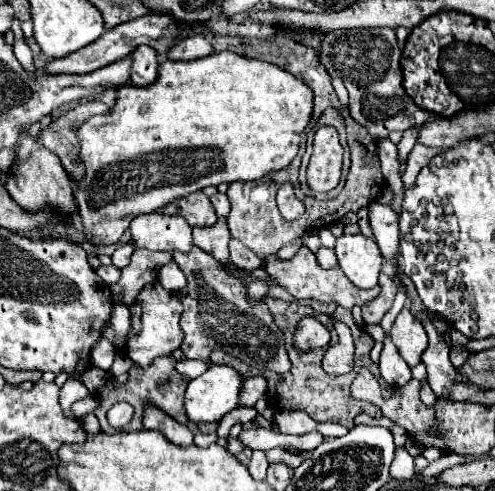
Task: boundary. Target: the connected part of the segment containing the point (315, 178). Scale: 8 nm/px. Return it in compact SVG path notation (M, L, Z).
M322 126L314 134L314 152L308 164L308 184L316 192L336 188L342 174L342 144L334 126Z

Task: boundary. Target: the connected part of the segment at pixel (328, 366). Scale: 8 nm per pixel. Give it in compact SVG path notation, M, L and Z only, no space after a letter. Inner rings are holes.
M336 324L336 334L338 334L338 344L326 350L322 368L328 374L340 376L348 374L354 368L354 342L346 324Z

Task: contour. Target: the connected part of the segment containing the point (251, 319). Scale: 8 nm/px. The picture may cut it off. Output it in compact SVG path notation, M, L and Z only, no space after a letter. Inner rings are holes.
M194 246L188 254L172 252L172 256L188 278L188 286L180 292L184 304L184 312L180 318L184 342L180 344L180 350L184 352L186 358L198 358L208 362L210 352L220 348L228 354L240 356L240 360L260 370L274 370L278 374L290 370L292 362L288 362L284 336L272 322L272 316L262 300L256 306L250 306L246 300L246 286L240 280L232 278L212 258L212 254L200 250L198 246ZM212 282L214 282L214 306L206 306L210 302Z

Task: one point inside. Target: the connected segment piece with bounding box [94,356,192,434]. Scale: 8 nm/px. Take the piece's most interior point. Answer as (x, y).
(160, 383)

